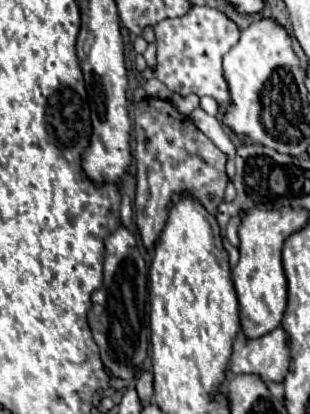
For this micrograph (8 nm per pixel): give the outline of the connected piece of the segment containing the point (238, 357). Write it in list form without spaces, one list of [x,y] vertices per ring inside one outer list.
[[[277,327],[257,339],[247,339],[241,331],[233,343],[231,373],[257,373],[263,381],[283,381],[289,369],[289,335]]]

